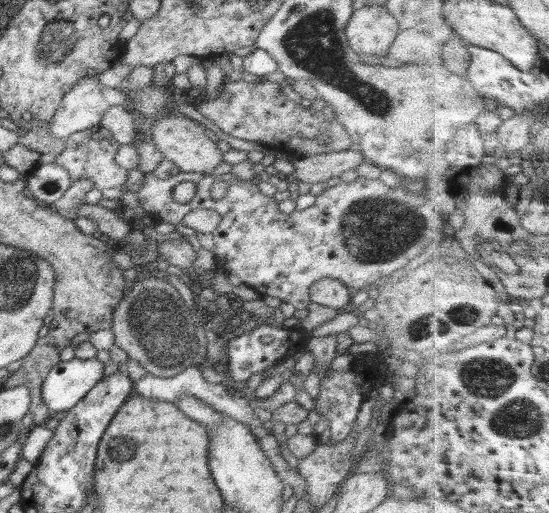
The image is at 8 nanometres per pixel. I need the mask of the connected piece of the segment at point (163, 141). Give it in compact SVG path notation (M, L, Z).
M175 113L168 118L156 120L152 126L152 143L156 145L162 154L164 160L173 162L181 171L209 173L222 164L222 154L208 136L205 134L205 128L194 120Z

